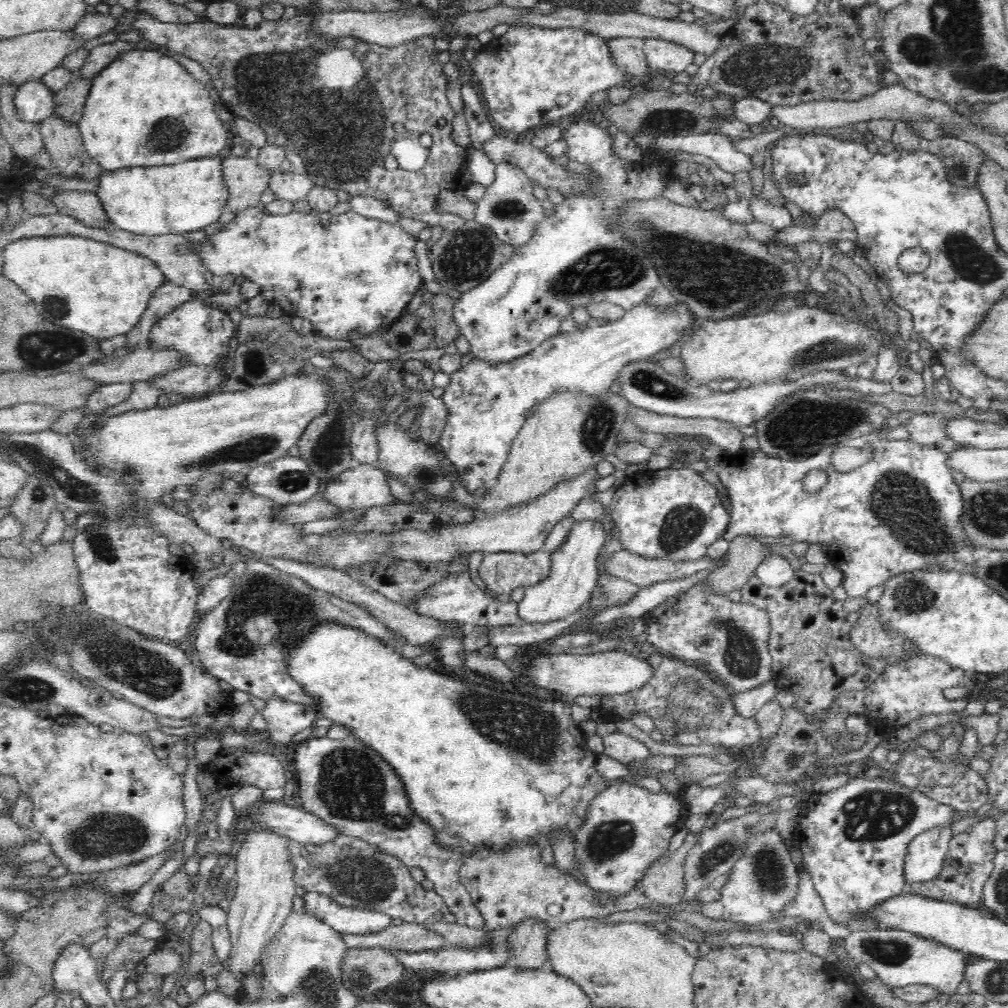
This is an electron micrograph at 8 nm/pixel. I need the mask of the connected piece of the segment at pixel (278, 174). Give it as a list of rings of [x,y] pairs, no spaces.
[[[276,170],[270,178],[269,187],[274,191],[277,199],[295,203],[307,199],[310,190],[315,186],[309,175],[289,170]]]

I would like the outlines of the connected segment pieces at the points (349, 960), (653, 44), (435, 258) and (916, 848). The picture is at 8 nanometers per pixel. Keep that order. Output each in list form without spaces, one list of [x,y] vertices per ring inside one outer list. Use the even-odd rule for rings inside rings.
[[[382,947],[348,949],[341,964],[342,981],[356,998],[392,986],[404,973],[393,952]]]
[[[645,38],[643,52],[652,74],[664,70],[667,74],[680,75],[694,61],[694,53],[688,48],[660,38]]]
[[[474,220],[465,221],[465,225],[454,232],[444,231],[441,238],[431,243],[429,258],[436,277],[436,282],[444,289],[468,292],[498,270],[515,251],[514,246],[498,238],[494,229]]]
[[[936,825],[918,833],[908,843],[904,864],[907,887],[914,882],[934,880],[938,876],[951,838],[950,825]]]

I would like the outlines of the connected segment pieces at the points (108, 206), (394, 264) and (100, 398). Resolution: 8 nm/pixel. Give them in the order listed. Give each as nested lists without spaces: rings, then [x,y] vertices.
[[[216,155],[159,167],[104,171],[95,192],[118,229],[148,236],[196,232],[218,222],[229,204],[230,191],[222,162],[224,158]]]
[[[248,207],[242,210],[242,212],[236,213],[234,220],[223,224],[223,228],[219,232],[207,236],[204,242],[198,243],[198,249],[200,249],[202,257],[204,257],[206,267],[208,267],[214,275],[222,277],[228,274],[232,274],[235,277],[238,275],[245,276],[247,280],[260,284],[262,287],[262,296],[270,303],[276,303],[278,306],[281,306],[284,316],[288,318],[294,316],[308,318],[313,326],[313,330],[316,330],[318,335],[324,334],[324,336],[330,336],[330,338],[336,340],[346,341],[348,332],[352,329],[357,330],[360,336],[370,336],[370,334],[376,334],[376,332],[381,333],[402,316],[402,312],[406,310],[406,306],[410,304],[410,300],[414,298],[414,294],[423,286],[420,266],[418,266],[418,258],[416,258],[416,252],[413,251],[418,240],[418,236],[414,238],[400,226],[400,223],[381,221],[374,217],[366,217],[353,211],[332,215],[331,224],[325,228],[320,221],[320,217],[312,216],[311,213],[306,214],[304,212],[290,211],[285,215],[272,215],[266,210],[260,211],[258,207]]]
[[[132,382],[104,384],[95,391],[82,409],[84,415],[102,414],[107,409],[121,404],[132,394]]]

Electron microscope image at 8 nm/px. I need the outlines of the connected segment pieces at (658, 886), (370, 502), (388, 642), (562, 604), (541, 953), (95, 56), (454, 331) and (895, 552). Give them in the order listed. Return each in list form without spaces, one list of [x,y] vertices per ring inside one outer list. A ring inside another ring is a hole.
[[[686,836],[683,845],[668,856],[659,857],[646,869],[640,891],[660,906],[673,909],[682,902],[684,865],[690,848],[699,836]]]
[[[360,465],[342,472],[339,478],[321,490],[318,497],[344,510],[398,504],[388,485],[388,476],[378,466]]]
[[[252,559],[246,563],[245,569],[233,578],[230,594],[220,601],[220,604],[204,614],[195,629],[194,644],[198,656],[208,673],[227,682],[235,690],[242,690],[250,695],[262,698],[264,701],[279,698],[286,702],[305,704],[312,709],[318,709],[318,699],[306,691],[301,682],[296,682],[290,671],[290,654],[292,650],[308,638],[308,634],[322,624],[337,624],[358,630],[361,634],[378,640],[385,646],[394,647],[396,630],[378,619],[366,605],[346,601],[334,593],[312,588],[302,577],[278,569],[262,559]]]
[[[584,517],[573,522],[566,540],[550,555],[548,576],[538,584],[525,588],[525,595],[518,602],[518,614],[523,622],[535,623],[558,620],[578,610],[596,586],[599,552],[606,540],[606,521]]]
[[[524,918],[514,926],[505,941],[510,949],[510,962],[518,970],[548,968],[547,936],[551,924],[538,918]]]
[[[119,39],[111,43],[98,45],[90,52],[85,66],[76,72],[75,76],[95,77],[110,64],[113,64],[121,55],[132,50],[136,50],[133,43],[123,42]]]
[[[429,291],[424,294],[423,301],[430,299],[434,307],[432,317],[436,329],[436,340],[430,348],[446,348],[456,342],[461,331],[454,319],[454,308],[458,301],[447,294],[432,294]]]
[[[872,430],[869,434],[865,436],[858,436],[852,439],[848,439],[844,442],[844,446],[852,446],[854,448],[864,448],[864,446],[870,446],[874,448],[874,459],[864,466],[860,466],[857,470],[852,470],[851,472],[839,472],[834,468],[831,462],[831,457],[833,452],[838,447],[836,445],[826,446],[825,448],[818,449],[818,452],[812,453],[810,456],[804,458],[804,460],[784,460],[782,458],[769,456],[762,449],[758,449],[755,452],[740,451],[737,454],[730,454],[730,452],[725,452],[722,457],[720,464],[716,464],[715,468],[708,466],[708,462],[696,462],[696,464],[691,462],[678,462],[673,461],[670,464],[670,468],[678,469],[690,469],[699,475],[704,474],[706,470],[716,470],[718,477],[720,477],[721,484],[725,486],[728,492],[729,499],[732,503],[732,513],[731,521],[729,524],[728,531],[723,537],[732,543],[732,540],[737,540],[740,536],[752,536],[752,537],[777,537],[777,536],[787,536],[793,541],[798,542],[820,542],[825,546],[828,546],[828,558],[830,561],[834,562],[836,566],[842,570],[844,573],[844,582],[842,582],[842,587],[846,590],[848,598],[864,598],[866,593],[870,588],[875,586],[880,586],[885,580],[888,580],[891,576],[896,576],[896,574],[908,571],[917,570],[940,570],[946,572],[959,572],[959,574],[970,574],[974,575],[978,572],[978,565],[976,565],[976,552],[977,546],[975,546],[975,541],[971,540],[967,530],[964,529],[964,523],[962,523],[962,516],[964,516],[964,497],[962,497],[962,491],[960,490],[960,485],[954,482],[954,473],[951,470],[950,453],[944,452],[942,449],[936,449],[933,446],[925,446],[924,444],[919,444],[918,442],[913,442],[910,439],[906,440],[888,440],[882,430]],[[810,470],[826,470],[829,475],[828,485],[824,486],[818,494],[808,494],[804,492],[801,481],[804,480],[804,476],[810,472]]]

